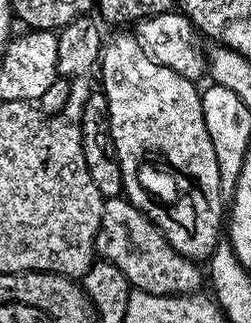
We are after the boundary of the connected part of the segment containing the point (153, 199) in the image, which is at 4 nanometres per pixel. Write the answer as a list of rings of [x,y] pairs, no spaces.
[[[131,32],[117,33],[120,33],[117,37],[109,39],[108,46],[103,46],[98,73],[104,76],[102,91],[108,100],[110,135],[116,148],[116,158],[122,167],[123,196],[159,227],[174,251],[194,262],[207,262],[222,239],[226,197],[220,192],[218,155],[214,151],[214,143],[210,143],[206,119],[202,115],[201,90],[197,82],[156,63],[139,46],[138,39]]]

